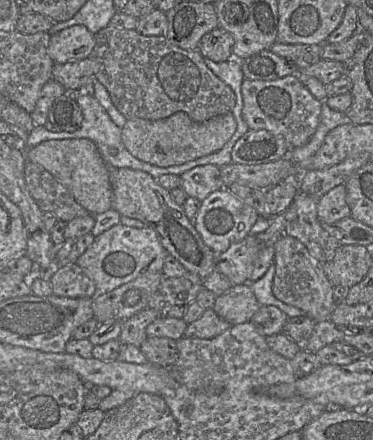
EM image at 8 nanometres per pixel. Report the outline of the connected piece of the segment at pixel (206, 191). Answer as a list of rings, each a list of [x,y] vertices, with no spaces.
[[[212,164],[194,167],[181,176],[181,188],[199,201],[223,187],[220,167]]]

